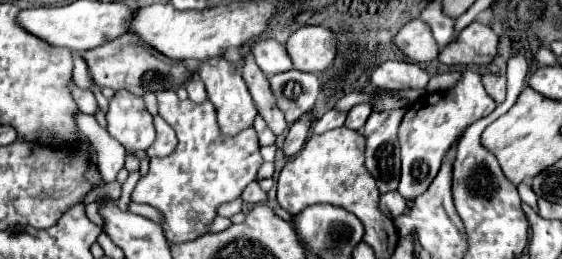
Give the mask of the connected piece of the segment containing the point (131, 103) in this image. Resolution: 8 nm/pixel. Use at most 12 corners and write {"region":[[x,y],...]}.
{"region":[[116,92],[106,114],[108,132],[128,152],[154,142],[144,100]]}

